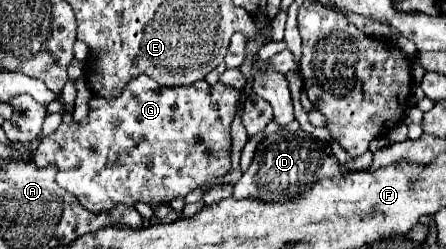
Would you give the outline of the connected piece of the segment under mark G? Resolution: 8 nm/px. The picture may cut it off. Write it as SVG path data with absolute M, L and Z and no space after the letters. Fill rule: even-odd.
M138 75L124 87L118 99L106 101L92 97L88 105L88 121L72 121L70 125L62 123L54 135L42 139L32 163L36 167L56 163L56 183L76 195L88 211L100 213L112 211L116 205L134 207L136 203L146 203L150 207L166 205L176 195L184 197L196 187L208 187L210 181L220 179L230 171L230 123L236 115L238 95L240 91L232 87L222 87L222 83L212 87L204 79L186 87L162 87L148 75Z

